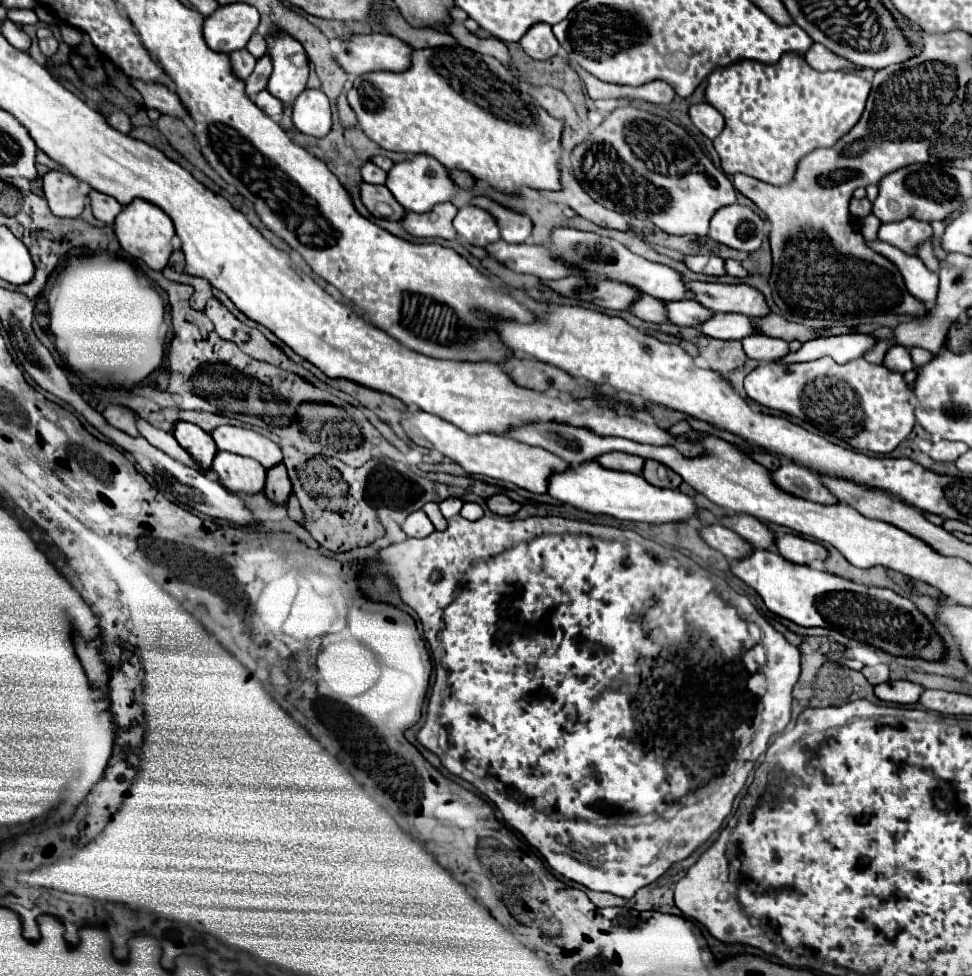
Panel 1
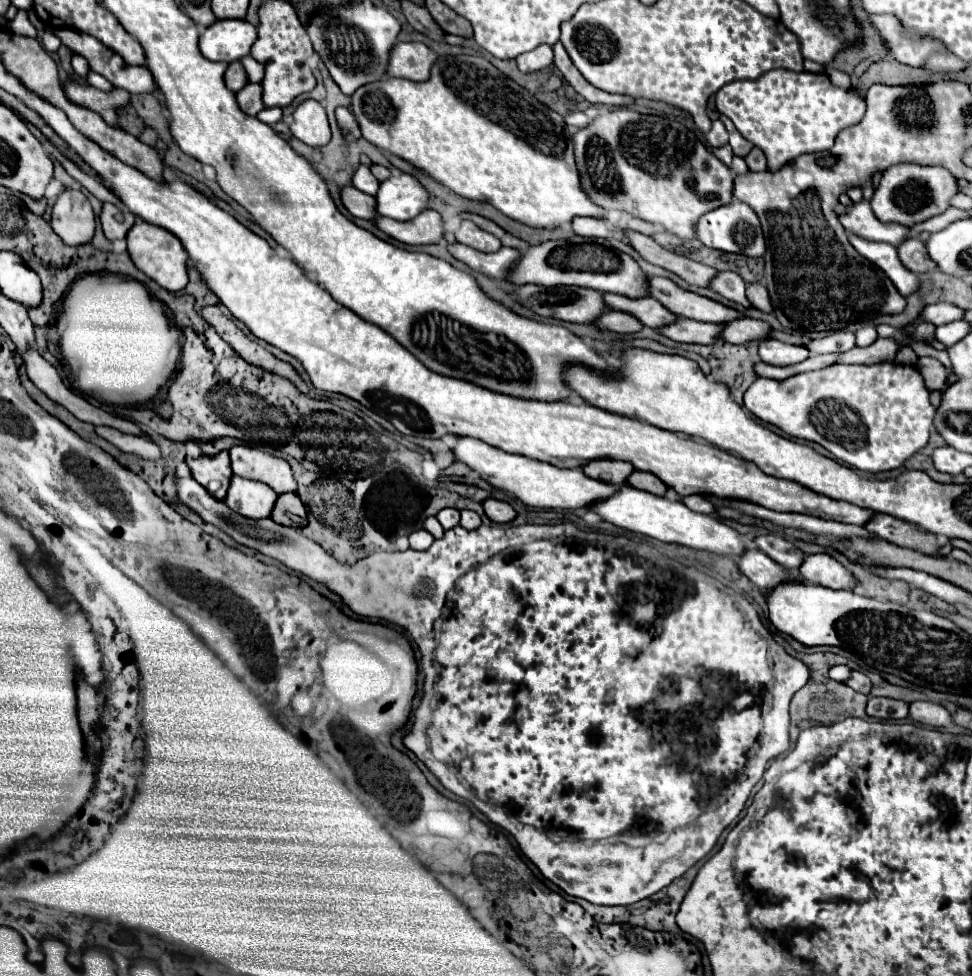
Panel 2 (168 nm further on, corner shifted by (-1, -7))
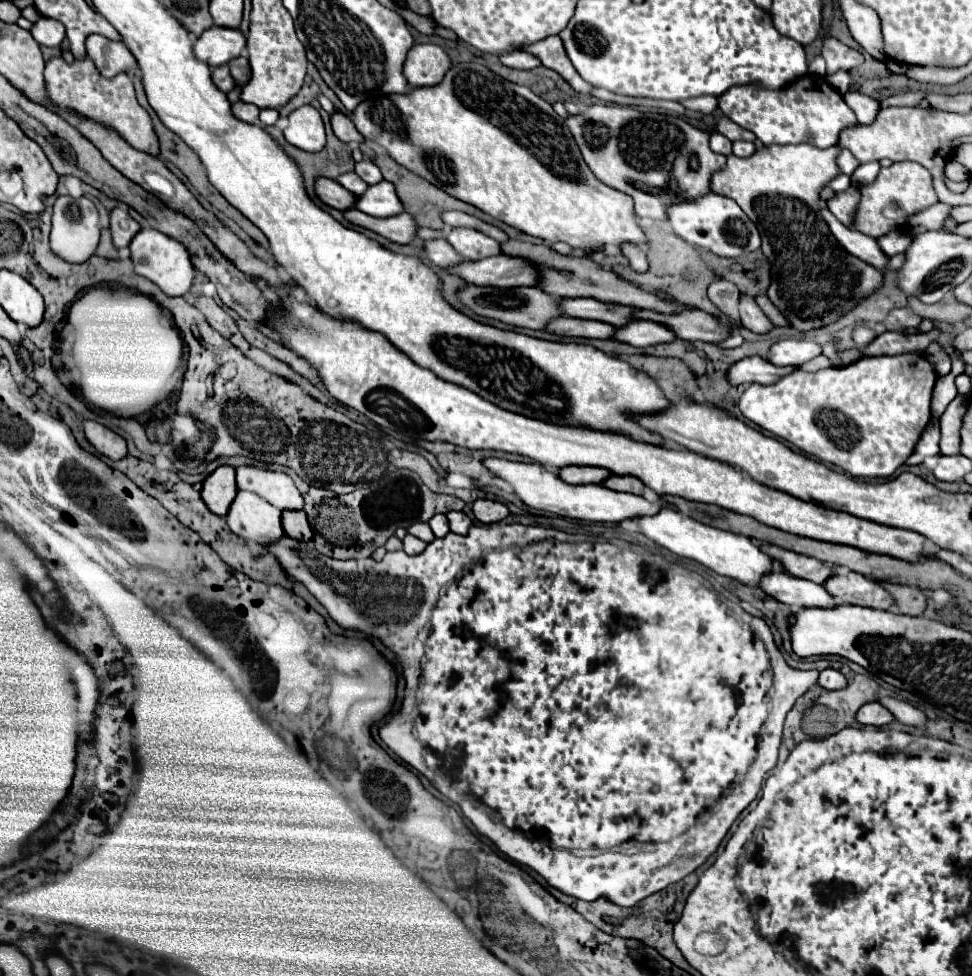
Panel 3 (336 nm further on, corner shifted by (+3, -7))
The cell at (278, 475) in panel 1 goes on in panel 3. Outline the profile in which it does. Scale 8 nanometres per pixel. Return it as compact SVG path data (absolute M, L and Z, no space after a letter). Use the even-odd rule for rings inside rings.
M282 512L282 524L284 524L284 532L290 538L296 540L312 540L312 528L306 520L306 514L300 512Z

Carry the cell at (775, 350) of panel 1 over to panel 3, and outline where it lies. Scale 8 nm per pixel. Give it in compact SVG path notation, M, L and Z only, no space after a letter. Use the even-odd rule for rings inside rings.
M780 340L772 344L768 360L776 366L800 366L812 358L816 358L820 352L820 346L816 342L806 340Z

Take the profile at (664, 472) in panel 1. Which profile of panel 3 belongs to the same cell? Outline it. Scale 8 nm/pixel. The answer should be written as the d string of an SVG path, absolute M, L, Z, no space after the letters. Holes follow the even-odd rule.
M612 474L608 480L604 480L604 486L616 492L630 492L630 494L642 494L644 482L634 478L634 476L618 476Z

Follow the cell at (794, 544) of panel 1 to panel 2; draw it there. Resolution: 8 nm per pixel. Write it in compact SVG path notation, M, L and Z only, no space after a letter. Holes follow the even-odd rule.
M830 554L806 556L798 572L806 582L832 590L852 590L858 584L852 572L848 572L842 564L838 564Z

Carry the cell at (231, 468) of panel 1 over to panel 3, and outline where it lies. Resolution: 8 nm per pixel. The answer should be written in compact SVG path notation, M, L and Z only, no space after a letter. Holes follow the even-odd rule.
M238 490L232 508L226 514L226 522L234 534L264 546L284 534L280 514L282 512L268 504L262 496Z

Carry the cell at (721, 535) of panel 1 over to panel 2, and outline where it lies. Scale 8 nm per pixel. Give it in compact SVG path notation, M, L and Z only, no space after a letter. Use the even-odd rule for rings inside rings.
M748 548L744 556L740 556L738 564L740 564L742 574L748 576L764 594L768 594L770 590L774 590L776 586L784 582L794 582L794 580L802 582L802 578L794 570L788 570L776 564L764 552L754 550L754 548Z

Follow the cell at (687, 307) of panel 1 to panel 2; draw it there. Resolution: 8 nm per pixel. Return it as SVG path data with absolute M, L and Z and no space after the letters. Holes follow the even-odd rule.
M602 294L602 298L606 310L626 312L648 328L662 328L664 324L670 324L672 320L678 318L678 316L668 316L668 312L664 312L664 308L660 308L660 304L656 304L656 300L652 300L650 296L626 298L620 294Z

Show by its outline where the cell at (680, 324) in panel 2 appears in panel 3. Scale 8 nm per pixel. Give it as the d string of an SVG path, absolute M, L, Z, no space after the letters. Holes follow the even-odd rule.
M636 320L632 324L626 324L624 328L618 328L614 338L620 342L638 346L638 348L676 340L676 336L672 336L672 332L668 332L668 328L664 328L664 324L652 324L652 320L644 320L644 322Z

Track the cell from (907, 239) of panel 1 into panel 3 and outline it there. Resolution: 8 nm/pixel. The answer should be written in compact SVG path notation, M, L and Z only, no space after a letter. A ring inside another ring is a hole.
M850 186L846 192L836 194L832 200L828 200L828 210L844 224L852 226L852 216L856 212L856 204L860 202L860 192Z

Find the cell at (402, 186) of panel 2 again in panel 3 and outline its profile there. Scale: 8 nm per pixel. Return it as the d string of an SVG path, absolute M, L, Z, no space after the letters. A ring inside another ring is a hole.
M382 180L374 186L370 186L360 200L356 200L356 208L362 210L368 216L376 218L388 218L404 212L404 206L400 204L400 198L396 196L396 188L388 184L388 180Z

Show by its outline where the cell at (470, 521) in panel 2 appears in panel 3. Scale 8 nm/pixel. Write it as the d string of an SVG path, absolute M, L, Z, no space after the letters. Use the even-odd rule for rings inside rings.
M448 512L446 516L450 522L450 530L456 534L466 534L472 526L472 520L464 512Z

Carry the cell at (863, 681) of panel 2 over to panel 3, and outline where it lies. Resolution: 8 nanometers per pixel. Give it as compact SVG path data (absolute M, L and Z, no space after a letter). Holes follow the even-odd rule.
M822 670L818 684L828 690L840 690L844 688L844 684L848 684L848 678L840 670Z

